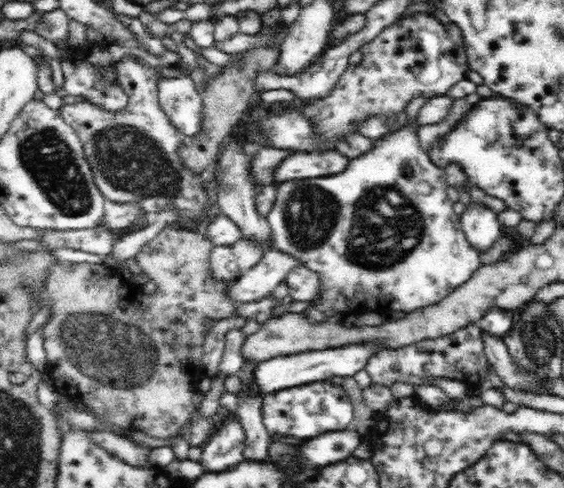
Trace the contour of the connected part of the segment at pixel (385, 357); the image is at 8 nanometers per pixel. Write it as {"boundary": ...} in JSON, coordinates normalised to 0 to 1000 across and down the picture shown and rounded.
{"boundary":[[[833,664],[793,689],[755,695],[707,715],[679,717],[652,738],[647,756],[661,785],[688,793],[697,783],[722,783],[743,791],[754,783],[754,775],[798,775],[839,797],[855,779],[858,756],[867,750],[858,725],[855,684],[856,678],[844,664]]]}

